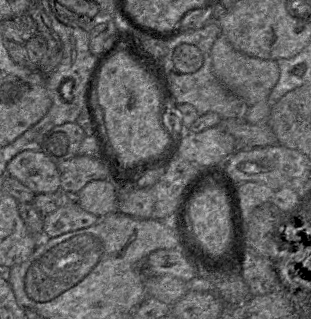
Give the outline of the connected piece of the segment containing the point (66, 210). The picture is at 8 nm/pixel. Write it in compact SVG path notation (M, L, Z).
M78 203L65 204L44 216L43 237L55 238L63 234L89 228L100 218L83 210Z

